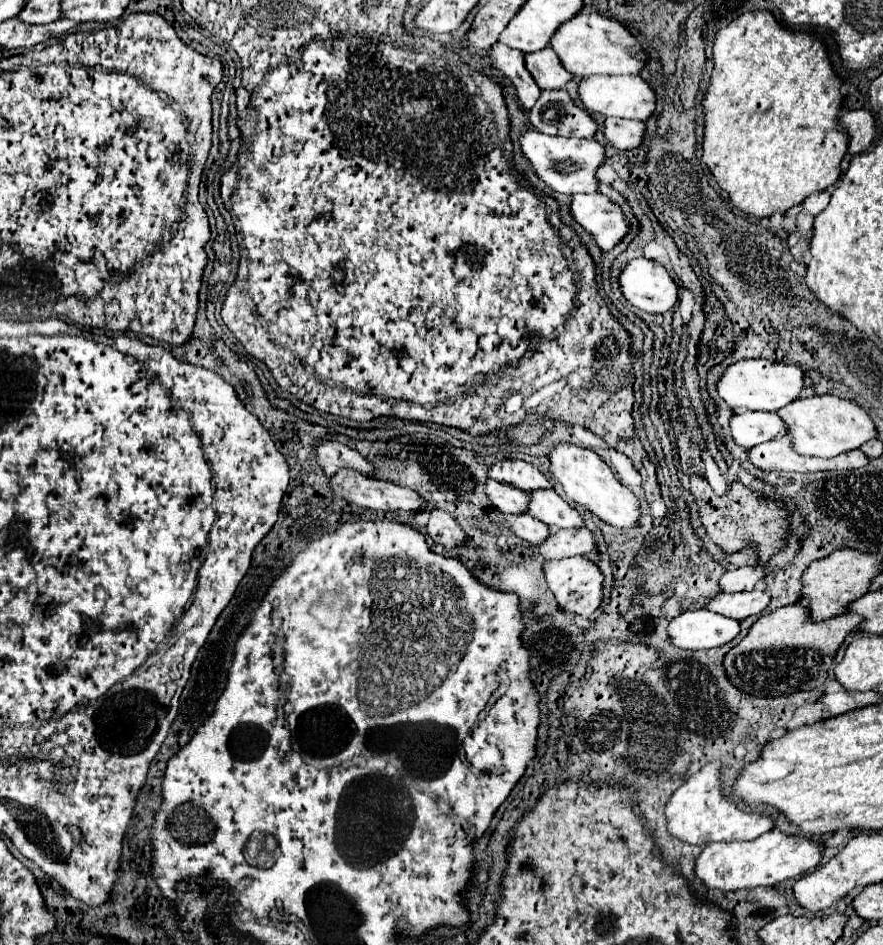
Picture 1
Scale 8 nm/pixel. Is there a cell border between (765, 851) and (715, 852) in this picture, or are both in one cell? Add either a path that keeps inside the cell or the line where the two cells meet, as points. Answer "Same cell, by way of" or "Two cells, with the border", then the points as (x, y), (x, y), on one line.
Same cell, by way of (739, 856)

